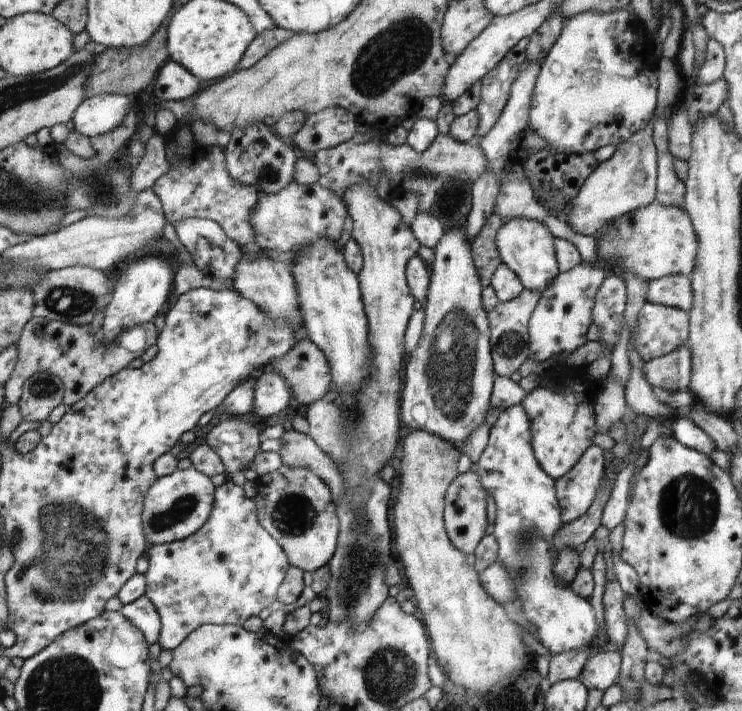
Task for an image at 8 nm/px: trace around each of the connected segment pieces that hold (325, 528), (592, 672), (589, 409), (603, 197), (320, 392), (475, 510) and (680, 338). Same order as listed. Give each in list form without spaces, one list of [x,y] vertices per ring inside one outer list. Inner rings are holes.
[[[284,464],[275,472],[259,476],[256,486],[257,494],[254,501],[258,504],[258,518],[261,525],[282,545],[288,554],[290,564],[302,571],[311,572],[328,565],[337,551],[341,529],[338,511],[332,502],[333,492],[329,486],[312,469]]]
[[[595,649],[578,680],[586,685],[588,690],[596,688],[605,691],[616,684],[621,674],[622,657],[620,651],[603,651]]]
[[[574,384],[562,388],[562,392],[540,386],[529,391],[521,404],[530,416],[535,456],[541,468],[557,482],[562,476],[573,471],[578,460],[581,460],[592,446],[597,434],[597,424],[594,421],[595,407],[588,402],[586,391]]]
[[[650,124],[639,129],[629,139],[616,147],[614,155],[588,176],[578,195],[570,203],[567,224],[580,235],[597,236],[600,228],[623,215],[629,215],[640,208],[649,206],[656,198],[658,152],[653,142],[653,130]],[[637,171],[646,172],[646,182],[637,185],[633,176]]]
[[[307,338],[298,339],[293,348],[277,361],[275,370],[292,386],[294,405],[308,407],[332,390],[332,370],[329,368],[328,358]]]
[[[469,471],[457,478],[458,480],[453,481],[454,488],[450,488],[450,496],[445,496],[445,528],[450,528],[449,540],[454,540],[454,544],[458,544],[458,548],[462,548],[462,552],[466,552],[466,556],[468,556],[474,554],[474,550],[477,550],[486,536],[486,528],[489,525],[486,498],[489,492],[484,488],[477,472]]]
[[[648,302],[642,306],[632,340],[645,362],[678,350],[686,338],[688,314],[684,310]]]

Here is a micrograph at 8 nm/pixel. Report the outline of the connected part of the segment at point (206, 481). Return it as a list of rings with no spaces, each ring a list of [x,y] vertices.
[[[192,467],[176,470],[170,476],[158,478],[146,494],[143,503],[143,534],[150,536],[150,545],[186,539],[202,529],[216,506],[216,491],[210,477]]]

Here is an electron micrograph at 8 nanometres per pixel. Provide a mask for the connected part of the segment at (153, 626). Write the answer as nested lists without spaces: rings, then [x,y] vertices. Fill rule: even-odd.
[[[145,594],[138,600],[123,605],[119,612],[124,616],[130,616],[130,620],[134,620],[134,624],[138,624],[142,632],[146,632],[145,639],[150,640],[150,644],[158,642],[161,620],[156,607]]]

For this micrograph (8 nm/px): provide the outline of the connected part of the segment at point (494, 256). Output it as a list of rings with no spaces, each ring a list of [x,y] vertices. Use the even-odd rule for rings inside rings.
[[[493,213],[487,220],[478,235],[471,241],[471,254],[473,256],[478,256],[478,275],[480,281],[482,282],[482,287],[486,288],[492,284],[493,277],[495,273],[498,272],[498,268],[504,264],[501,260],[501,254],[499,253],[499,248],[497,244],[498,232],[501,230],[502,226],[505,224],[505,220],[500,216],[500,214]]]

